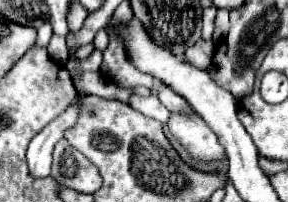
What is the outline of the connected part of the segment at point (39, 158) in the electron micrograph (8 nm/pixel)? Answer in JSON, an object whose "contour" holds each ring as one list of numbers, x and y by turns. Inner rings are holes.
{"contour":[[77,100,71,108,65,110,65,114,55,118,45,130,41,130,31,140,31,144,27,148,27,164,29,164,29,172,33,176,37,176,37,178,49,176,53,146,55,146,55,142,59,142,63,138,63,130,67,126,73,126,75,118,77,118]]}

